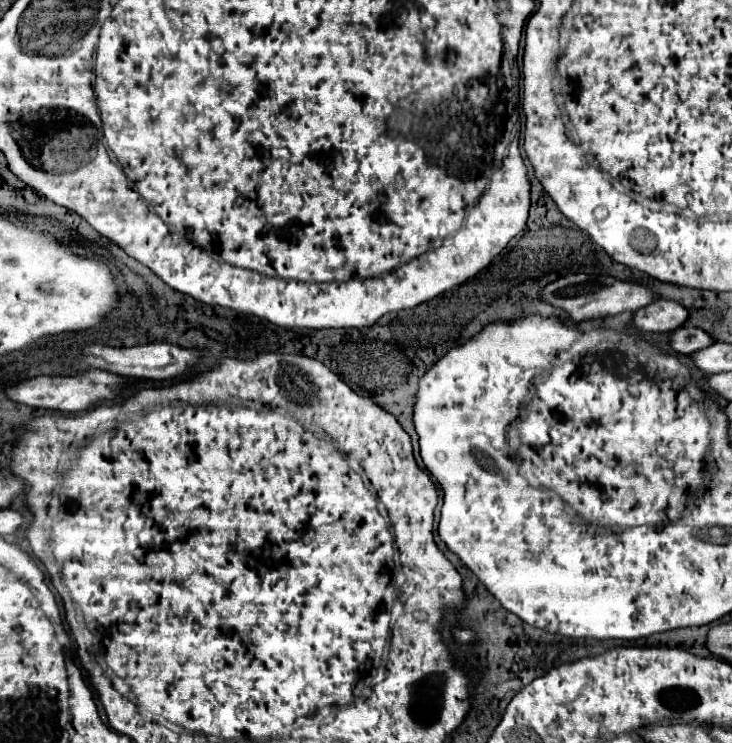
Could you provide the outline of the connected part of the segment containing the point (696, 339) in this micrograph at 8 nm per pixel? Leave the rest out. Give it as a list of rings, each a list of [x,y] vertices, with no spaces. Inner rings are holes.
[[[680,327],[678,331],[670,333],[670,341],[668,347],[678,353],[678,355],[690,355],[698,349],[704,349],[708,345],[712,345],[714,341],[706,335],[706,331],[702,329],[690,329],[690,327]]]

